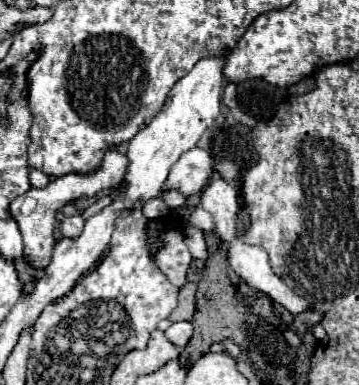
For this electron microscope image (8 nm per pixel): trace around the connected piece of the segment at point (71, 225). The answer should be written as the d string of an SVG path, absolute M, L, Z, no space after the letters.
M81 216L63 218L61 232L63 232L65 238L77 238L77 236L81 236L81 232L83 232L83 224L85 224L85 220L83 220Z

